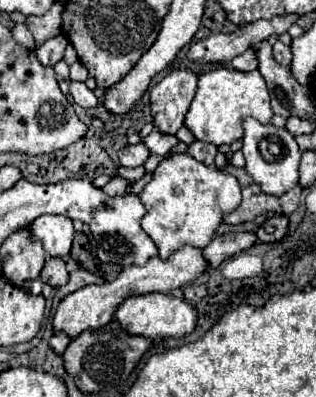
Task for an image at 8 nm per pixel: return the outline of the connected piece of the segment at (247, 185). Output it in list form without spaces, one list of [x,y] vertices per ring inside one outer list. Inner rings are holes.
[[[227,165],[223,171],[235,175],[239,179],[241,189],[243,189],[243,201],[241,201],[241,205],[233,213],[229,213],[225,217],[225,223],[239,225],[239,223],[245,223],[245,221],[253,221],[255,217],[265,215],[265,213],[281,213],[279,199],[273,197],[273,195],[265,195],[253,183],[253,179],[249,177],[249,173],[245,169],[237,169],[233,165]]]

